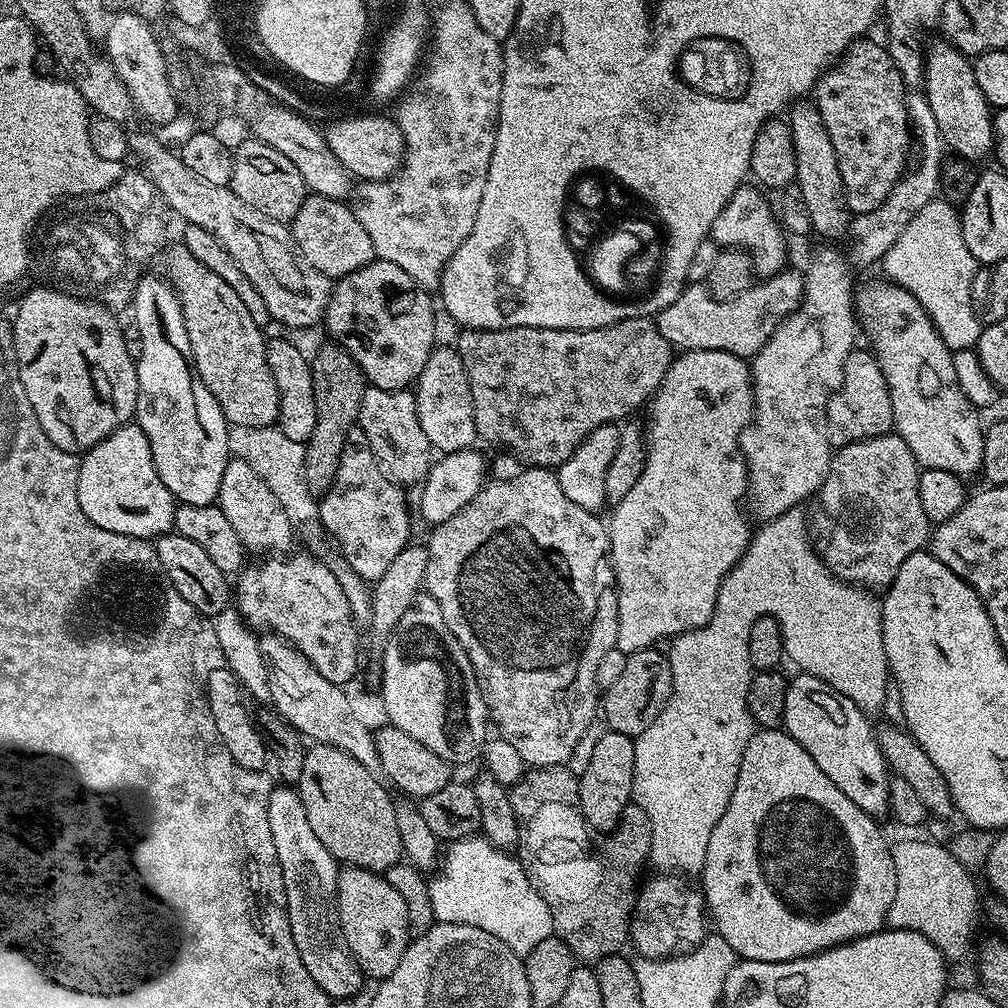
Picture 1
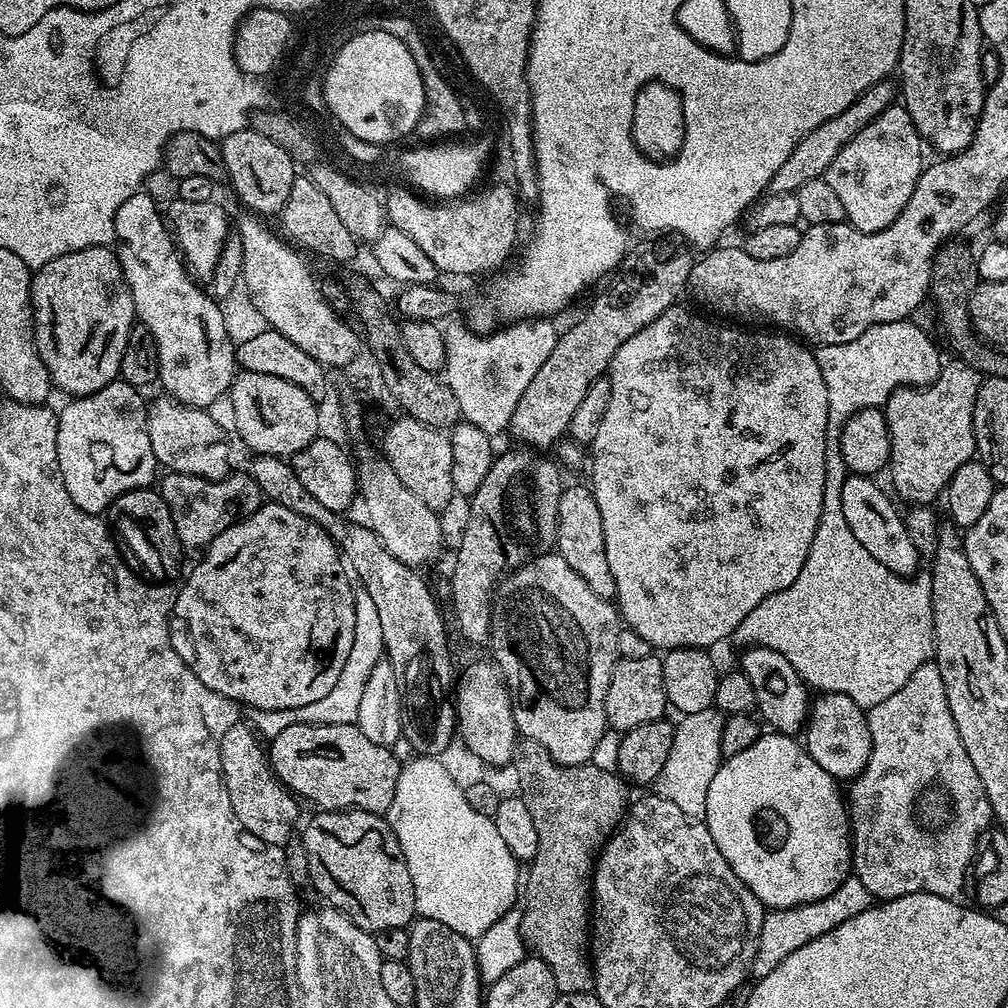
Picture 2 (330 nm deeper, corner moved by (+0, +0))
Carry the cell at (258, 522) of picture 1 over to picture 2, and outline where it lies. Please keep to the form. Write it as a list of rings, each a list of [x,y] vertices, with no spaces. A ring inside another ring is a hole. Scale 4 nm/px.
[[[160,394],[156,401],[147,405],[148,410],[148,433],[150,434],[150,446],[156,455],[157,465],[163,466],[168,472],[181,472],[207,480],[223,480],[229,475],[230,467],[228,459],[229,437],[221,426],[211,418],[208,410],[202,408],[191,408],[189,404],[178,404],[173,402],[167,395]]]

